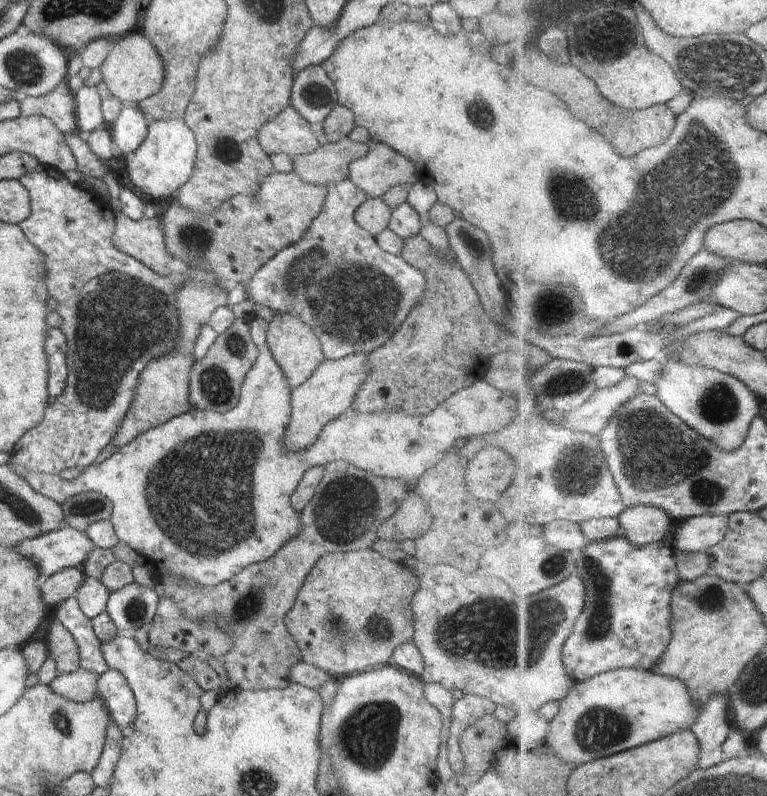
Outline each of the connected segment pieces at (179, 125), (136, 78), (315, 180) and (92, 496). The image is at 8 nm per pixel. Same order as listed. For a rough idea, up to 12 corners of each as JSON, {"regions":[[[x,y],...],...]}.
{"regions":[[[150,120],[128,176],[154,200],[175,196],[194,170],[184,120]],[[142,33],[114,40],[103,81],[122,104],[154,96],[165,68]],[[348,137],[293,157],[293,172],[308,184],[349,178],[350,163],[367,143]],[[94,491],[60,506],[66,524],[83,533],[108,521],[111,500]]]}

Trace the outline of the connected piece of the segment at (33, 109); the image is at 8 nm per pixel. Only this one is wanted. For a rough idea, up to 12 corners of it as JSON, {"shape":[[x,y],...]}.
{"shape":[[67,81],[50,94],[22,97],[22,117],[48,117],[63,135],[77,130]]}

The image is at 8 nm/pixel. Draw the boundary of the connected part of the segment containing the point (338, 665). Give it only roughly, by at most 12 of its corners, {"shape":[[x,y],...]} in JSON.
{"shape":[[372,548],[326,553],[285,616],[340,679],[412,640],[418,577]]}

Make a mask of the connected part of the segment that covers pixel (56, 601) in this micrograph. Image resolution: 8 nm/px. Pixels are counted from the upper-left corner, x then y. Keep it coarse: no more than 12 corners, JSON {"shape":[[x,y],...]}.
{"shape":[[68,567],[41,580],[46,607],[74,597],[86,574]]}

